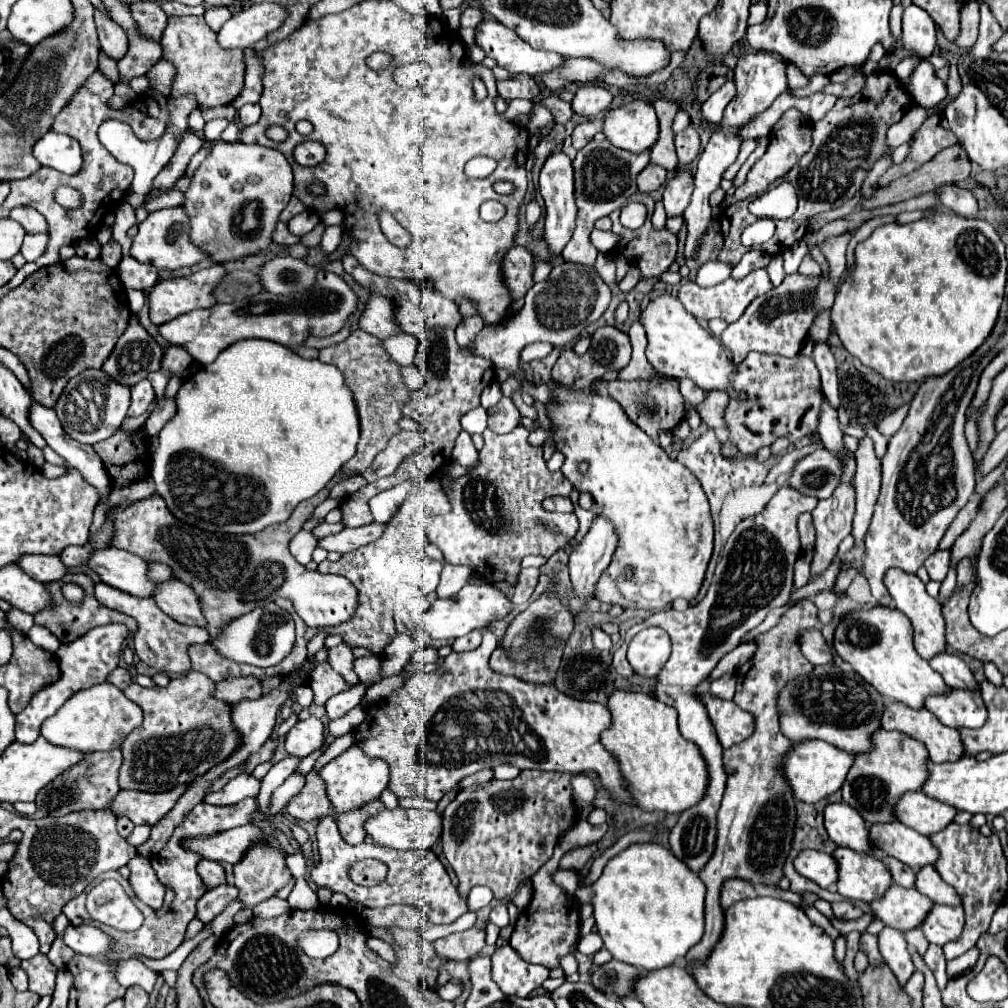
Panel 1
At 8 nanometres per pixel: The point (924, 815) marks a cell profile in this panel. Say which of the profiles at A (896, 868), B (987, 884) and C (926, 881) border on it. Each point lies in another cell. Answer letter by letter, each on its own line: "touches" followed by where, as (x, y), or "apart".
A: apart
B: touches (940, 830)
C: apart

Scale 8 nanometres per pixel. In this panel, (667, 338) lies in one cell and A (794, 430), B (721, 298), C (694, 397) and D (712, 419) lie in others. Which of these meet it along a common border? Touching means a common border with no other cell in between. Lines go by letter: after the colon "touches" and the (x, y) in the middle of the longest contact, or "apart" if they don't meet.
A: touches (729, 382)
B: touches (686, 310)
C: touches (694, 383)
D: touches (718, 390)

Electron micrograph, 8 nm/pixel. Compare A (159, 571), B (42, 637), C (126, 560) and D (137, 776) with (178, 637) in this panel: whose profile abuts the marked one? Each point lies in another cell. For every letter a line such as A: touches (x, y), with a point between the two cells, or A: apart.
A: apart
B: apart
C: touches (125, 591)
D: touches (180, 673)

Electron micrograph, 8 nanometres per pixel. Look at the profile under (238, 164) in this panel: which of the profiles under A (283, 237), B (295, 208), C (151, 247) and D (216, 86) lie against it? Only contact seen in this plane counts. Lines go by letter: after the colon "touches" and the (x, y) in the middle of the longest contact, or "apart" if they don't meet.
A: touches (273, 230)
B: touches (284, 207)
C: touches (190, 233)
D: apart

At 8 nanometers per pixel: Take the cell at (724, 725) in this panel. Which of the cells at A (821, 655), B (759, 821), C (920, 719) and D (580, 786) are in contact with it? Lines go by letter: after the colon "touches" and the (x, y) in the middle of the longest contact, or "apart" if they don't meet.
A: apart
B: touches (754, 720)
C: apart
D: apart

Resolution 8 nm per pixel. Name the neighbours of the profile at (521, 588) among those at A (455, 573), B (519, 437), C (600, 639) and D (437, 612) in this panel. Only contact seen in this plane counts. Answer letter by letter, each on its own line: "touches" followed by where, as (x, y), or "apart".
A: apart
B: touches (517, 576)
C: apart
D: touches (511, 600)

